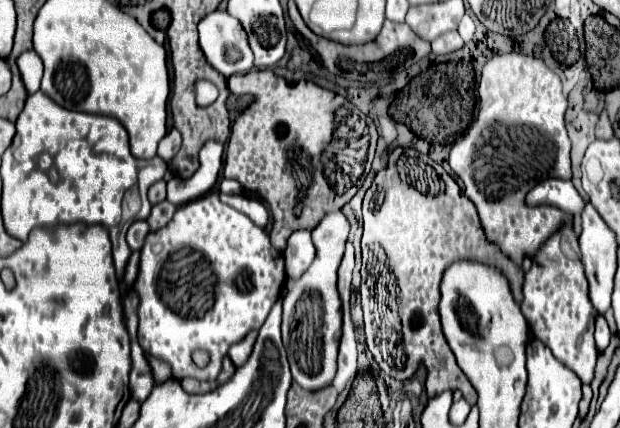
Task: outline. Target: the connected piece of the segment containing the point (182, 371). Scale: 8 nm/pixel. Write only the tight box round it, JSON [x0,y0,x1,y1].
[135,193,283,381]

